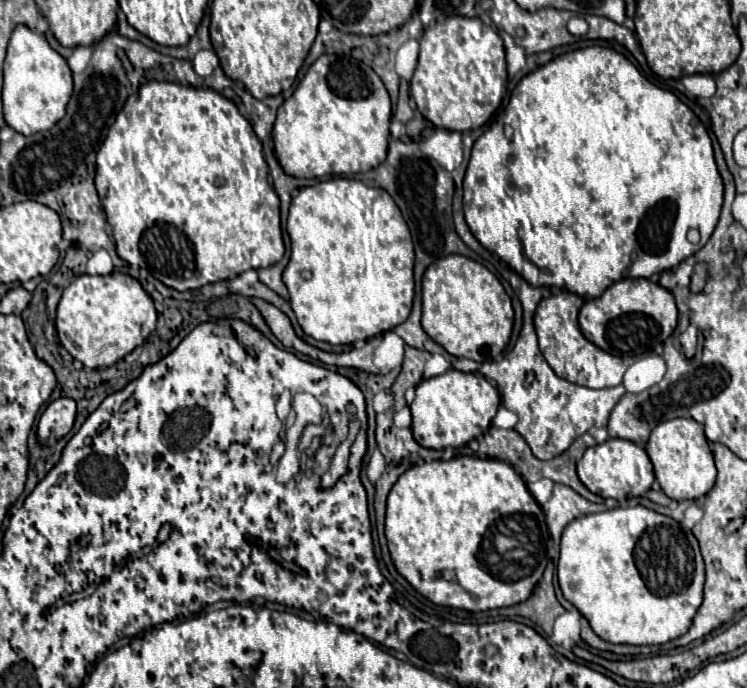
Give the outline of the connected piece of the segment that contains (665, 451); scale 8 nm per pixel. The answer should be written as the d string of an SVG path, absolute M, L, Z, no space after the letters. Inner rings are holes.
M671 419L665 423L659 423L647 441L645 447L653 469L655 479L659 481L661 489L669 499L685 501L685 499L699 499L705 493L711 491L717 469L713 463L713 453L709 451L703 427L693 419Z

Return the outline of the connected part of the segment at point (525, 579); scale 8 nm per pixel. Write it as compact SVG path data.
M473 455L453 457L449 461L429 461L423 465L415 465L409 471L405 471L397 483L393 485L389 497L387 497L387 521L385 521L385 535L389 539L389 551L393 557L393 563L397 571L429 601L443 607L455 607L471 613L487 611L487 609L499 609L499 607L511 607L517 603L523 603L533 593L533 587L543 577L543 571L547 567L547 547L545 547L545 535L547 523L541 505L531 497L529 489L525 487L523 479L517 475L513 467L507 463L501 463L499 459L479 459Z

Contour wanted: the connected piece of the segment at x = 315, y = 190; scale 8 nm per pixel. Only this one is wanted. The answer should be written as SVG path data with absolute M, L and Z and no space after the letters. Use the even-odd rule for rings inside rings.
M331 177L327 181L321 181L317 185L311 187L303 187L291 201L291 209L289 209L289 219L287 219L287 233L291 239L291 259L289 265L283 271L283 281L289 289L289 303L297 315L297 321L301 325L301 329L311 335L317 341L327 341L331 345L349 345L357 339L373 339L375 335L381 335L385 331L395 329L397 325L401 325L413 307L413 295L415 295L415 283L413 283L413 263L415 263L415 253L413 253L413 241L411 241L411 233L409 227L397 207L397 203L393 201L393 197L381 189L381 187L369 187L363 181L357 179L345 179L345 177ZM303 271L311 271L311 279L303 277Z

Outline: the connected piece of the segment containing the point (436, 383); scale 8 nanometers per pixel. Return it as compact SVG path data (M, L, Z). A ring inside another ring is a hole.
M449 369L447 373L431 379L423 379L415 389L415 401L409 405L413 413L411 431L417 443L429 449L463 447L471 439L477 439L489 431L493 417L501 405L501 395L493 383L489 383L479 371L463 373Z

